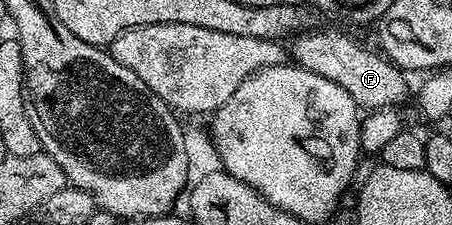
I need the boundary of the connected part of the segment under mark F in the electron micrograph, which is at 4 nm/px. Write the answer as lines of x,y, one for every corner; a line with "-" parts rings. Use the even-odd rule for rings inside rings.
308,31
297,34
290,43
290,55
292,55
297,64
305,67
310,73
318,73
322,77
326,77
326,81
334,81
334,85
342,85
342,89
346,89
346,93
350,93
350,97
354,97
357,107
365,112
374,112
386,110
388,108
399,108
399,103
408,95
408,79
401,68
388,60
388,56
377,51
370,51
363,47
356,40
351,39
348,35
342,35
338,31

